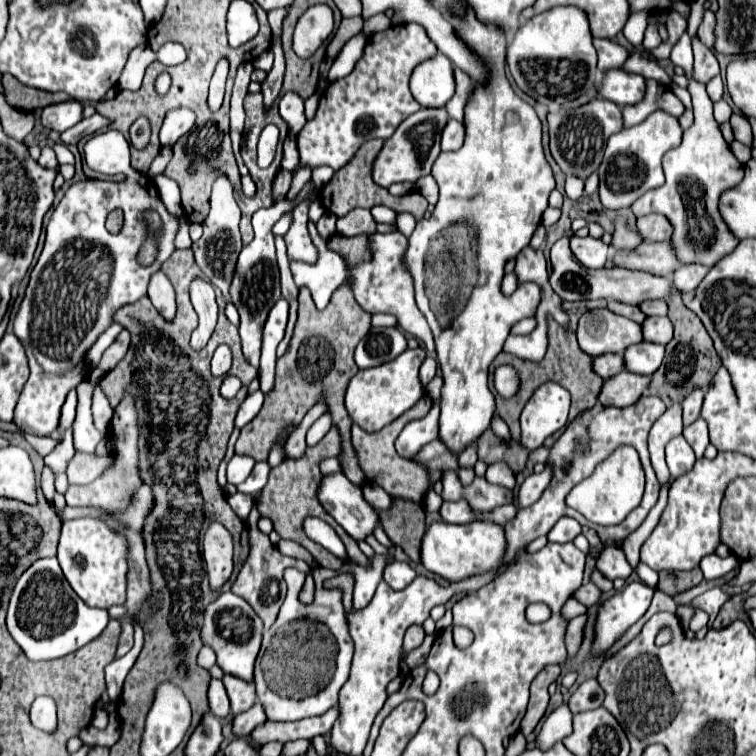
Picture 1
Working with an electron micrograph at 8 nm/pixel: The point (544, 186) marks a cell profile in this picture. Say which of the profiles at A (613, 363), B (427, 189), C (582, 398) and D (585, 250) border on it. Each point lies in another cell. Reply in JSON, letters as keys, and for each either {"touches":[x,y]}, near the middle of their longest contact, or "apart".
{"A":"apart","B":{"touches":[437,187]},"C":{"touches":[495,405]},"D":"apart"}

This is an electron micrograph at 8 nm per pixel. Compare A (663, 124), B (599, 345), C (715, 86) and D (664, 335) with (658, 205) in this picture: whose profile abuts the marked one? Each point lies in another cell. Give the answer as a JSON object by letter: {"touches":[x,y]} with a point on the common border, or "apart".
{"A":{"touches":[651,188]},"B":"apart","C":{"touches":[708,94]},"D":"apart"}

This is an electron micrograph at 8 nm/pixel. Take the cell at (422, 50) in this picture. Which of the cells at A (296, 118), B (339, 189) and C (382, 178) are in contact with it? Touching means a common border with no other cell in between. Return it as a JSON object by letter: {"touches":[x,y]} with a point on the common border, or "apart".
{"A":{"touches":[301,128]},"B":{"touches":[358,150]},"C":{"touches":[402,121]}}

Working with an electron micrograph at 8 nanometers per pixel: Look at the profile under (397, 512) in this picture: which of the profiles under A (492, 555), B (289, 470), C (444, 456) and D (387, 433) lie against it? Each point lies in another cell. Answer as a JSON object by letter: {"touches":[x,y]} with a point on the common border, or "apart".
{"A":{"touches":[421,544]},"B":"apart","C":"apart","D":{"touches":[405,500]}}

